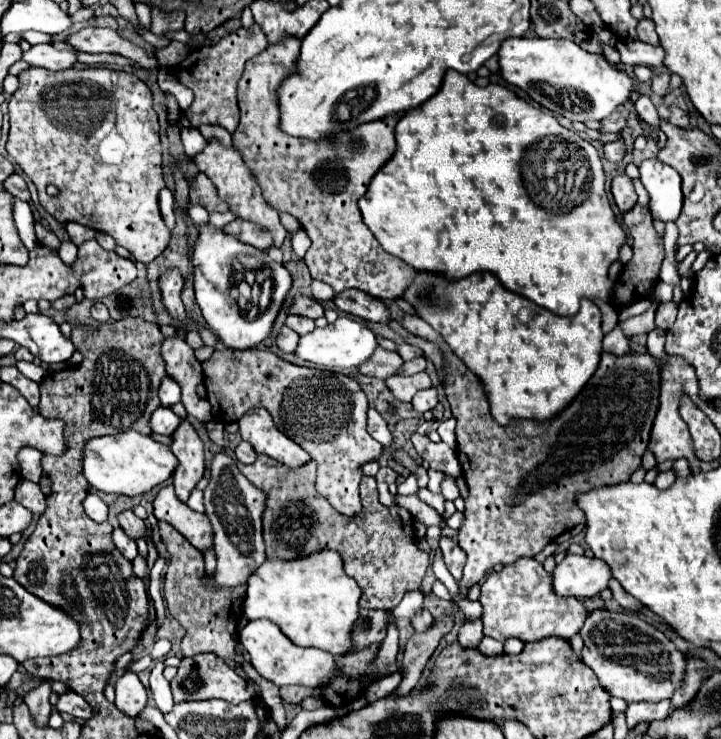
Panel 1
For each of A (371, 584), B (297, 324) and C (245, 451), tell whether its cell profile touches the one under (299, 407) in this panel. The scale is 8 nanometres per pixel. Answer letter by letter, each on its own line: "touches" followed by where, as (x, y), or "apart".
A: touches (338, 510)
B: apart
C: apart

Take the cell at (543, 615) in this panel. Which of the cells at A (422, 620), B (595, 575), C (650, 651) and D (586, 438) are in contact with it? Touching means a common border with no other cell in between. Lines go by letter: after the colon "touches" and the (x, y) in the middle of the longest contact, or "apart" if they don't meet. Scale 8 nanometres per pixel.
A: apart
B: touches (557, 595)
C: touches (584, 622)
D: touches (518, 560)

